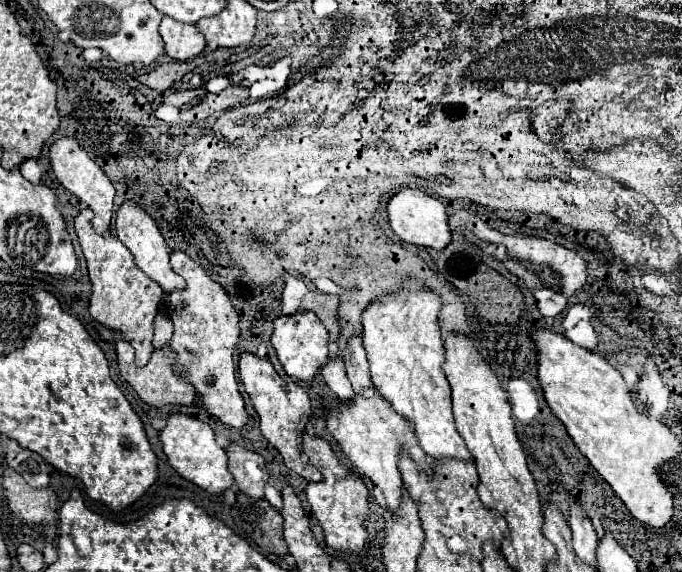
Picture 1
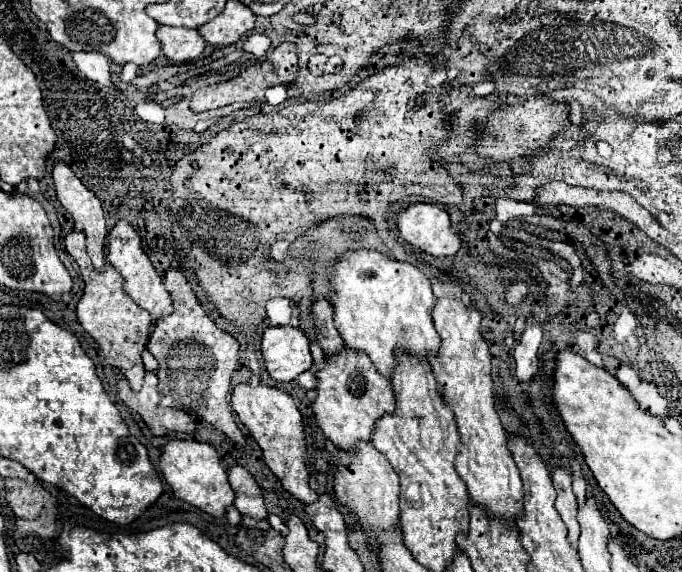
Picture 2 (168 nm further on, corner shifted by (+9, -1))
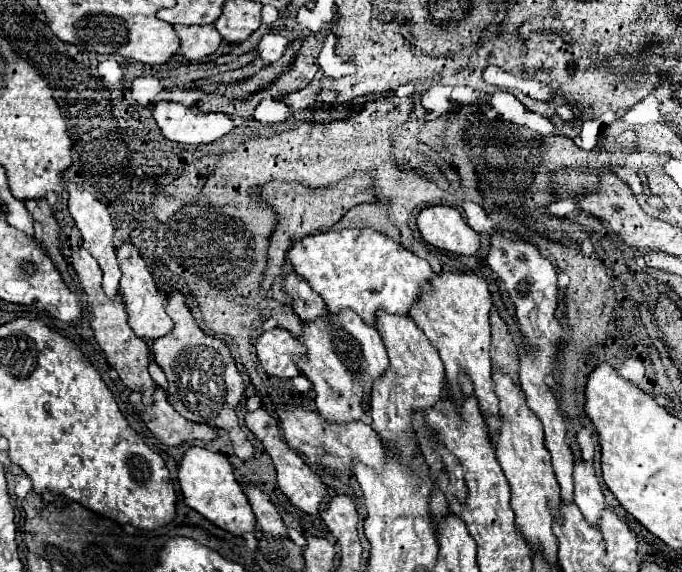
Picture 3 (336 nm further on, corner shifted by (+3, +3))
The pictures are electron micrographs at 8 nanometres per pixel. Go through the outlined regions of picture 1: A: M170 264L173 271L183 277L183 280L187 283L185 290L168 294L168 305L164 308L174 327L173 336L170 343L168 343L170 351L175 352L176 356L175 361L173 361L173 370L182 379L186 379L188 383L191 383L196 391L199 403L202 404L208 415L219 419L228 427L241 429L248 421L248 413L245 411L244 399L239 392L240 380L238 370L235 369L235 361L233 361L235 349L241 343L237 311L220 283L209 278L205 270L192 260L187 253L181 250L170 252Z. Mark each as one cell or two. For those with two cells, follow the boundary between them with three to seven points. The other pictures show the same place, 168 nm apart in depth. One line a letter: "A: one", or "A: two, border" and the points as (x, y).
A: one

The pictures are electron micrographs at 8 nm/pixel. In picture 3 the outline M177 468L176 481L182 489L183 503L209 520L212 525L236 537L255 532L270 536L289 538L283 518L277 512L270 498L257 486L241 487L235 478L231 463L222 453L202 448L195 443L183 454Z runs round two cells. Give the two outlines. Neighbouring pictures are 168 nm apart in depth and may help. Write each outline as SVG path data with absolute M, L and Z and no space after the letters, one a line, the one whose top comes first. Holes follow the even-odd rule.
M195 443L183 454L177 468L176 481L182 489L183 503L209 520L212 525L236 537L255 532L258 534L257 520L246 496L246 488L235 478L231 463L222 453L202 448Z
M254 485L247 486L245 493L257 520L258 532L274 537L289 538L286 531L287 525L285 525L270 498Z

